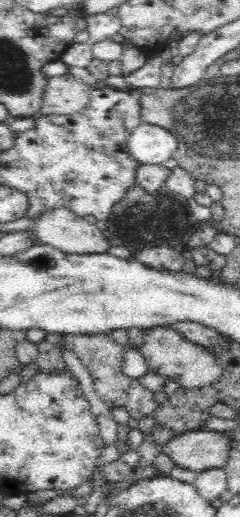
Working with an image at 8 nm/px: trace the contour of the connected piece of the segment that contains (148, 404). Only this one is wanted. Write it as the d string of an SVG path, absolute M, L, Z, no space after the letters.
M109 333L94 334L94 336L88 336L87 334L65 335L64 344L67 344L67 348L70 348L82 365L88 369L88 374L94 381L94 392L106 406L111 409L122 406L122 408L128 410L131 418L138 421L156 410L157 402L153 392L142 386L140 379L130 379L124 375L121 369L125 346L118 344Z

